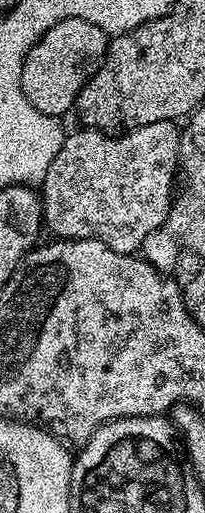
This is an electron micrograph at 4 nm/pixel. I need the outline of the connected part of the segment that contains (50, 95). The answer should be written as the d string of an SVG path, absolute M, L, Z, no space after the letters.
M80 16L66 18L46 30L46 34L26 54L26 62L22 62L22 94L30 98L30 106L57 118L71 113L82 86L86 86L90 77L100 69L109 43L110 38L101 28Z

